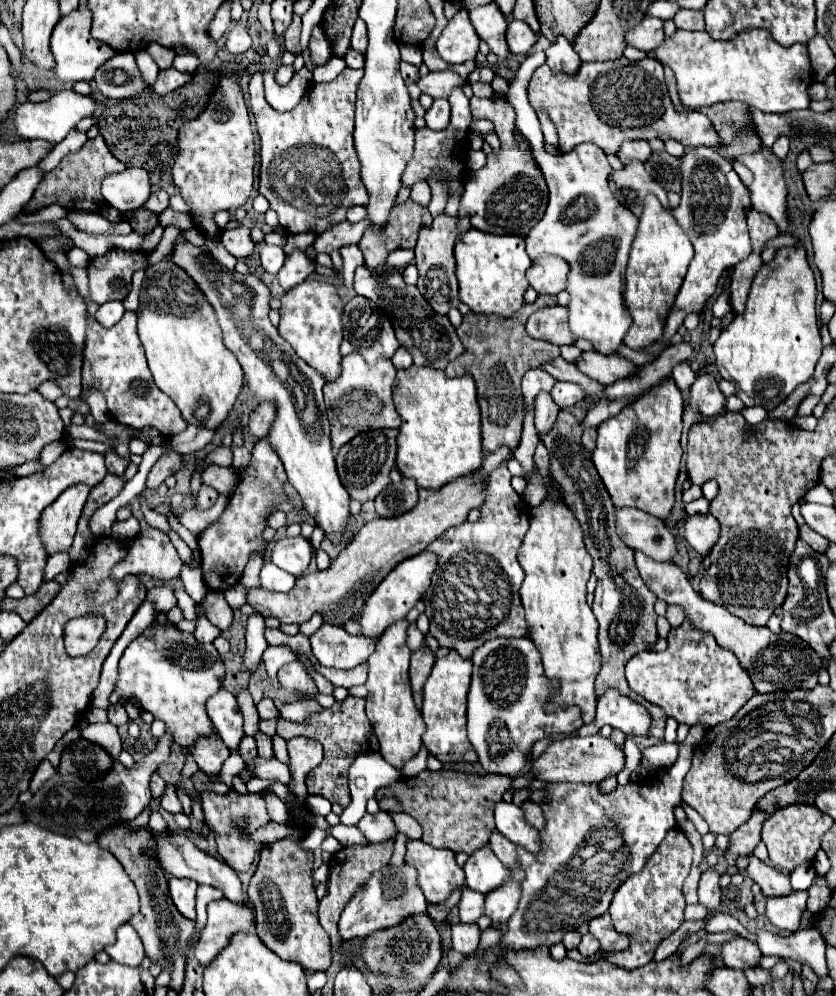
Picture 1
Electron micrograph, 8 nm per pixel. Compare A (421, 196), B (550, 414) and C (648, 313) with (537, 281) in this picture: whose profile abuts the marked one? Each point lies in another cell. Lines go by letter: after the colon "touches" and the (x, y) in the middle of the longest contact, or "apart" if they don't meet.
A: apart
B: apart
C: apart

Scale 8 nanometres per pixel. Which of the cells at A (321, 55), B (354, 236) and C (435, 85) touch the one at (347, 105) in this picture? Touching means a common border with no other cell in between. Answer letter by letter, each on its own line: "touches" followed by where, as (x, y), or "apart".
A: apart
B: touches (331, 227)
C: apart

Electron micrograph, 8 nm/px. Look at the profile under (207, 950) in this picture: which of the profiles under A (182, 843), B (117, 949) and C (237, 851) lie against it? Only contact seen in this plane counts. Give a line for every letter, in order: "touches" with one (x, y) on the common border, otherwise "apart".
A: touches (234, 903)
B: apart
C: apart

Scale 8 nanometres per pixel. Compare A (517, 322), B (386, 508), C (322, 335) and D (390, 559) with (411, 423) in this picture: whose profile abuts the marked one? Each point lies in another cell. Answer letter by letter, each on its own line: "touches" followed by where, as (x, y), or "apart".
A: touches (477, 400)
B: touches (412, 479)
C: apart
D: touches (448, 483)

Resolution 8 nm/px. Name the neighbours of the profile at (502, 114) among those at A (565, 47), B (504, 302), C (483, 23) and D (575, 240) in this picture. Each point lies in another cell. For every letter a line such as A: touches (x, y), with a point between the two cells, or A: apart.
A: apart
B: touches (496, 233)
C: apart
D: touches (534, 159)

